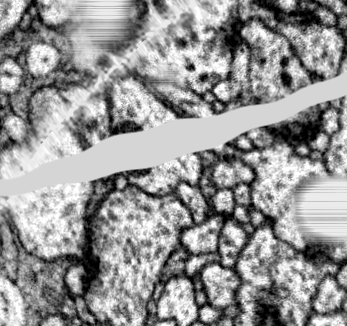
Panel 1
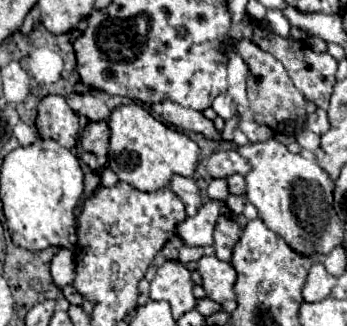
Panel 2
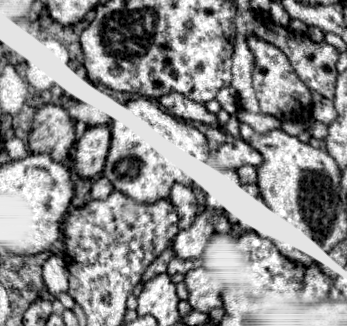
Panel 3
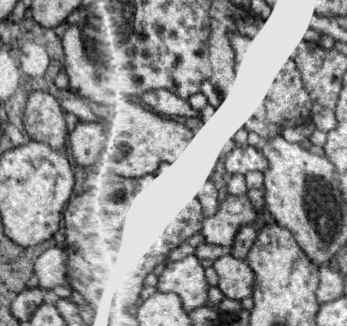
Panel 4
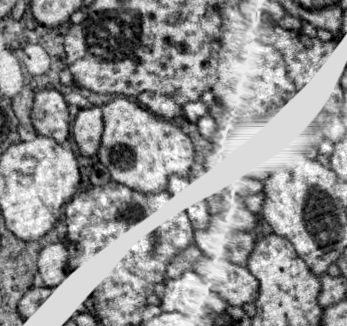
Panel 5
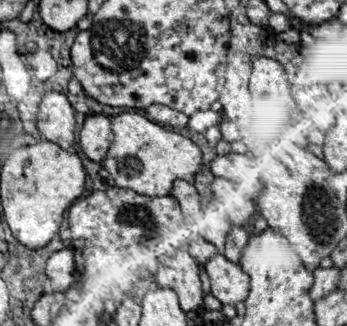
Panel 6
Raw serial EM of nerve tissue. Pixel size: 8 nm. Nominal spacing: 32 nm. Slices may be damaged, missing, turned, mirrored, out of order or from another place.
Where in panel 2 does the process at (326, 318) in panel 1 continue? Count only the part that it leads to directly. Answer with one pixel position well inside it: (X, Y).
(330, 318)

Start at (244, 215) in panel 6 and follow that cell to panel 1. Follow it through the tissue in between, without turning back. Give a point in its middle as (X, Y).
(200, 240)

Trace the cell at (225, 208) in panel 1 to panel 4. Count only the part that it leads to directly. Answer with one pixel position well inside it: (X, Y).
(236, 185)

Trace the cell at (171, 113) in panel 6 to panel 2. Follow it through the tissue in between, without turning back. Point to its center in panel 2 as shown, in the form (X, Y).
(183, 118)

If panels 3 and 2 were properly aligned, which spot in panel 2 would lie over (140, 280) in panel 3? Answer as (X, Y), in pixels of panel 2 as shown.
(153, 264)

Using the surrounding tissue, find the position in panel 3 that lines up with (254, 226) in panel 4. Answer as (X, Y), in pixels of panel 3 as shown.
(232, 238)

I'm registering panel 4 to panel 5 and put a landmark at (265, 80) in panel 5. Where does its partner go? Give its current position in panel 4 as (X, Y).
(283, 92)

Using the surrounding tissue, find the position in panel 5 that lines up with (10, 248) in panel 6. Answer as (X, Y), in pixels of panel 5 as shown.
(4, 238)

